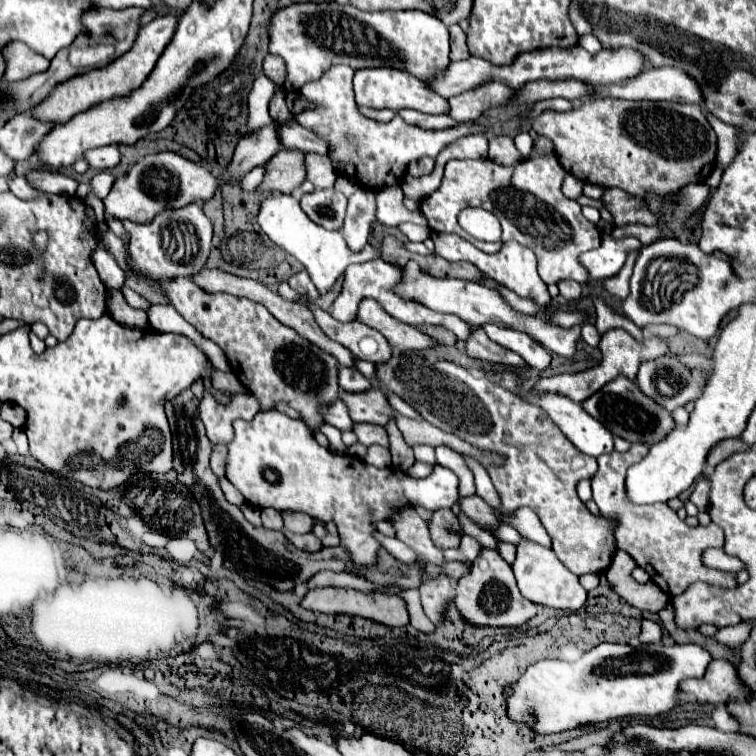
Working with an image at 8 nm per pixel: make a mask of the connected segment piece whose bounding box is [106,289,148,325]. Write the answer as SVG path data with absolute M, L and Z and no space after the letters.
M108 289L108 297L106 297L106 307L108 307L108 313L118 321L118 323L130 323L130 325L144 325L148 323L148 317L144 311L138 311L138 309L132 309L124 295L116 289Z

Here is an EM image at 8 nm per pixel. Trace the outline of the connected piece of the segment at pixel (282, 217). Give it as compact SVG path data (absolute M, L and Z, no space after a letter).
M272 193L270 197L262 199L260 211L258 211L258 225L278 247L282 247L284 251L294 255L306 267L306 271L310 273L310 279L314 281L314 285L318 287L320 293L328 293L348 265L364 263L368 259L380 257L382 245L378 245L378 247L366 245L358 253L350 251L350 247L346 245L340 231L326 231L320 225L316 225L314 221L310 221L306 217L306 213L300 209L300 203L292 195Z

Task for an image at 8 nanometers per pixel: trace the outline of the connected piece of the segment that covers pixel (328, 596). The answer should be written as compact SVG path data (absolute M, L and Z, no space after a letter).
M314 587L306 591L306 597L302 601L302 607L318 613L346 613L346 615L358 615L372 621L380 621L388 627L404 627L408 625L408 611L402 599L398 599L392 593L384 591L358 591L358 589L346 589L346 587Z

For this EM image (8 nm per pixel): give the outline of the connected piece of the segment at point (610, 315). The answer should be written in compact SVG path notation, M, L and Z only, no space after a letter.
M594 297L594 307L596 307L596 329L598 329L598 333L604 333L604 331L608 331L612 327L622 327L632 337L636 337L638 341L644 339L642 329L638 329L628 317L622 317L620 313L616 313L608 305L604 305L604 301L600 297Z

